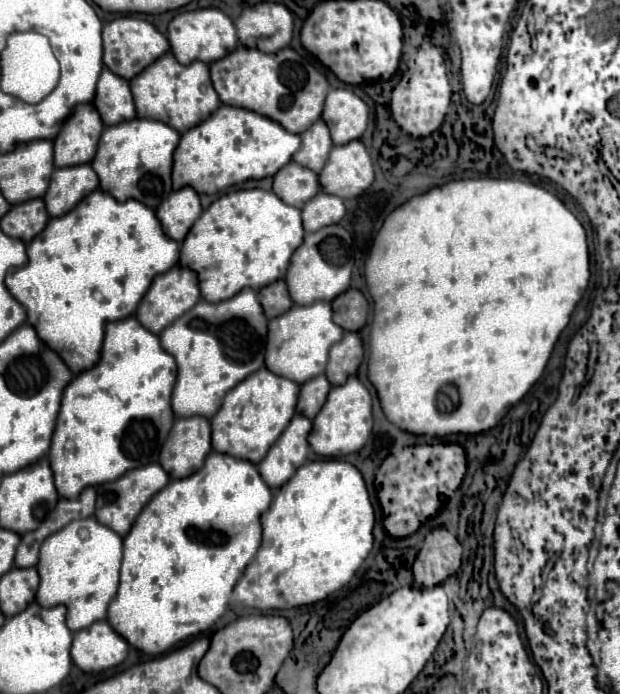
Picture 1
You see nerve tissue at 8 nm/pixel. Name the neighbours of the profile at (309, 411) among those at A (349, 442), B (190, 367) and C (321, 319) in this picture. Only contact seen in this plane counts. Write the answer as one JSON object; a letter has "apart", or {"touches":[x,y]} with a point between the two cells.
{"A":{"touches":[324,402]},"B":"apart","C":{"touches":[311,378]}}

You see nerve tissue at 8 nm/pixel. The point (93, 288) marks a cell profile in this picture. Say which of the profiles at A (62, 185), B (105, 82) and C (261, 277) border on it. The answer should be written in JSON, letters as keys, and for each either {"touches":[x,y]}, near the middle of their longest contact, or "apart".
{"A":{"touches":[76,205]},"B":"apart","C":{"touches":[179,253]}}

